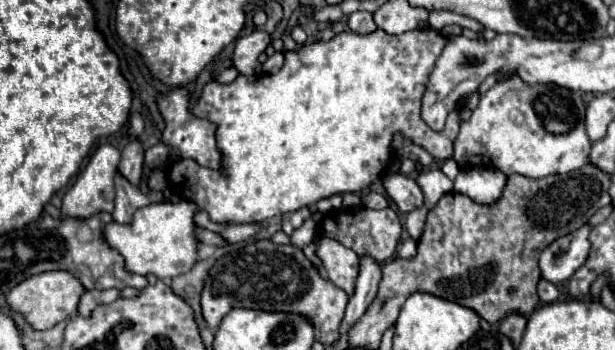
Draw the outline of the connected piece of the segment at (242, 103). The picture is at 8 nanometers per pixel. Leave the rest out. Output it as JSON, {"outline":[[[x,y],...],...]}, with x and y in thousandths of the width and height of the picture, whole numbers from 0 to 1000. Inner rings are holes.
{"outline":[[[611,83],[608,94],[595,94],[595,100],[582,100],[582,94],[563,89],[563,94],[553,94],[553,100],[540,106],[530,123],[517,117],[517,123],[501,123],[501,129],[488,134],[485,146],[465,146],[465,174],[462,174],[459,197],[449,214],[410,214],[410,220],[387,214],[374,243],[361,243],[354,231],[341,231],[328,254],[328,271],[325,271],[322,294],[315,300],[312,323],[319,334],[338,334],[341,346],[348,346],[354,357],[351,397],[354,397],[358,431],[367,449],[367,500],[361,506],[358,489],[345,489],[338,477],[328,477],[328,471],[322,471],[312,454],[296,454],[296,460],[286,460],[286,466],[276,471],[276,489],[273,489],[276,534],[296,569],[322,574],[322,591],[335,597],[345,631],[354,631],[354,637],[426,637],[426,631],[433,631],[439,620],[452,620],[452,614],[462,614],[462,609],[472,609],[472,603],[485,603],[491,591],[507,591],[514,574],[520,574],[527,563],[537,563],[537,557],[546,557],[546,551],[566,551],[566,546],[579,551],[579,546],[589,546],[598,529],[605,529],[611,511],[621,506],[621,494],[628,483],[628,466],[634,460],[634,449],[641,437],[637,397],[641,397],[644,380],[654,380],[657,397],[670,397],[673,414],[683,414],[686,426],[693,426],[712,460],[732,454],[735,449],[738,397],[741,397],[745,369],[748,369],[748,306],[758,300],[761,277],[751,283],[748,300],[728,329],[725,363],[715,380],[702,374],[686,346],[686,334],[683,334],[683,294],[686,294],[686,271],[689,271],[689,254],[693,254],[696,220],[702,214],[706,180],[715,163],[715,151],[722,146],[725,129],[728,129],[728,106],[715,100],[709,83],[673,83],[673,89],[654,94],[654,100],[634,100],[634,94],[624,94],[621,83]]]}

